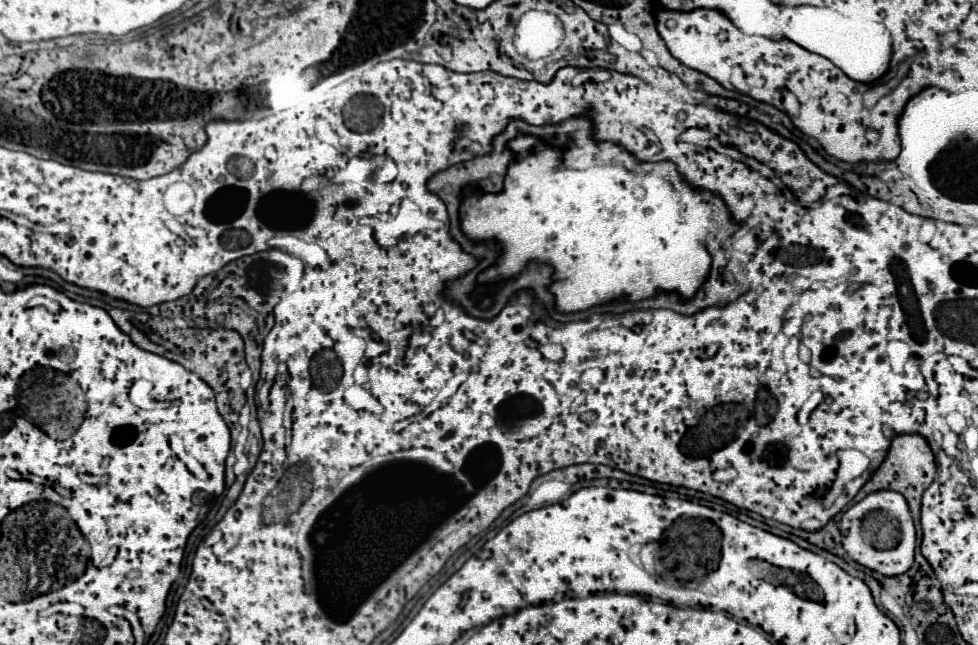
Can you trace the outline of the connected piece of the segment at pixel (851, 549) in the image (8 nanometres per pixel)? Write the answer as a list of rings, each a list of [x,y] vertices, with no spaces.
[[[877,490],[875,494],[867,494],[861,502],[843,512],[839,530],[847,554],[865,568],[885,576],[895,576],[907,572],[913,564],[915,524],[903,494],[895,494],[893,490]]]

